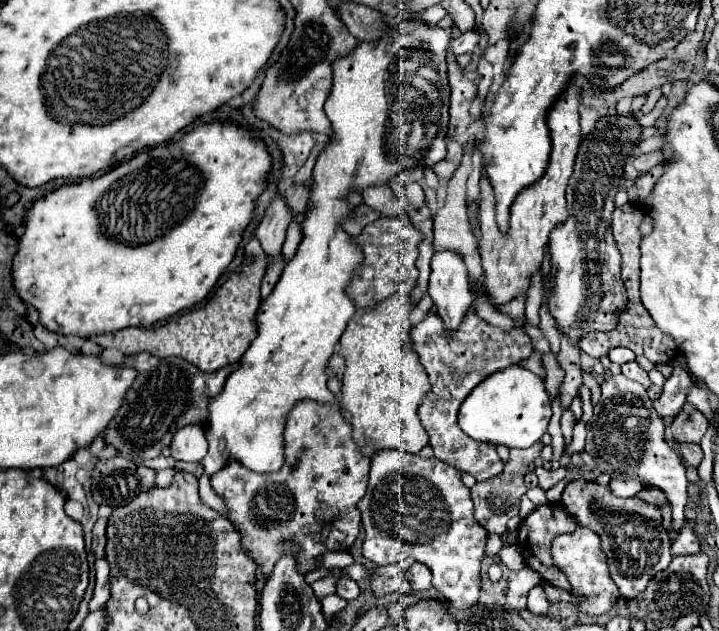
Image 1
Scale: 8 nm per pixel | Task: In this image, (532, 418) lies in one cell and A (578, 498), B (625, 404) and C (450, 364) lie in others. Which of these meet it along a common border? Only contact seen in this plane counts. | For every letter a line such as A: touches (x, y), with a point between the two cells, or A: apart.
A: apart
B: apart
C: touches (466, 398)

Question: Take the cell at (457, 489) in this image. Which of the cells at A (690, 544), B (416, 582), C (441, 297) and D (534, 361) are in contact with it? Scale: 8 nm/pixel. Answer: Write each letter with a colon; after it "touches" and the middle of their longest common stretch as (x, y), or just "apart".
A: apart
B: touches (428, 569)
C: apart
D: apart

